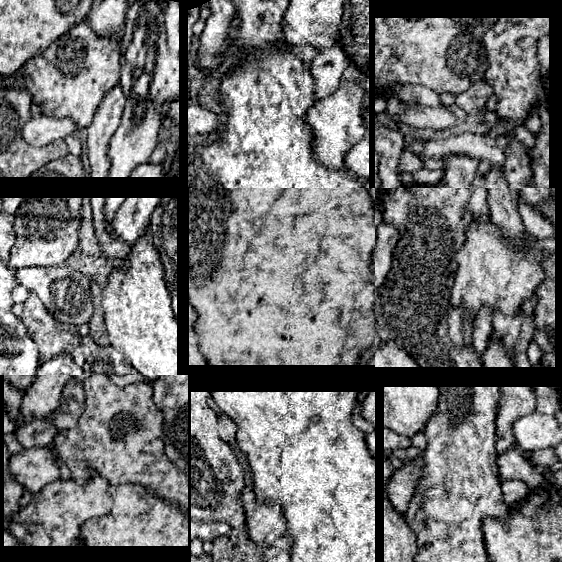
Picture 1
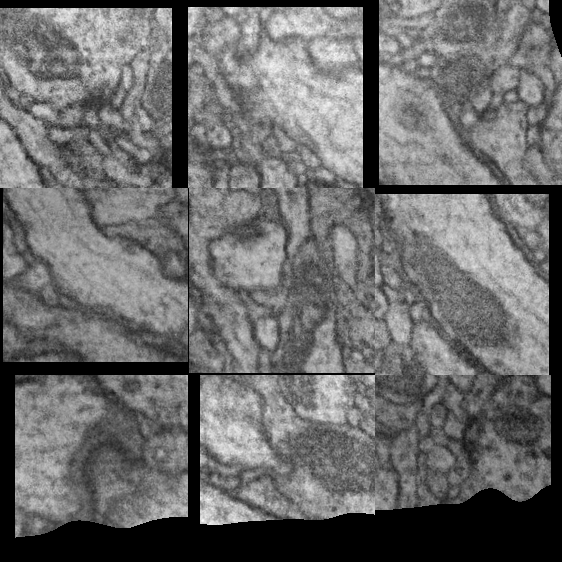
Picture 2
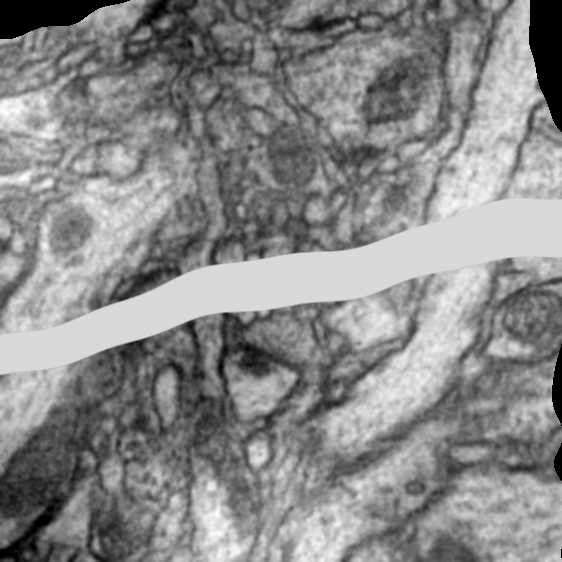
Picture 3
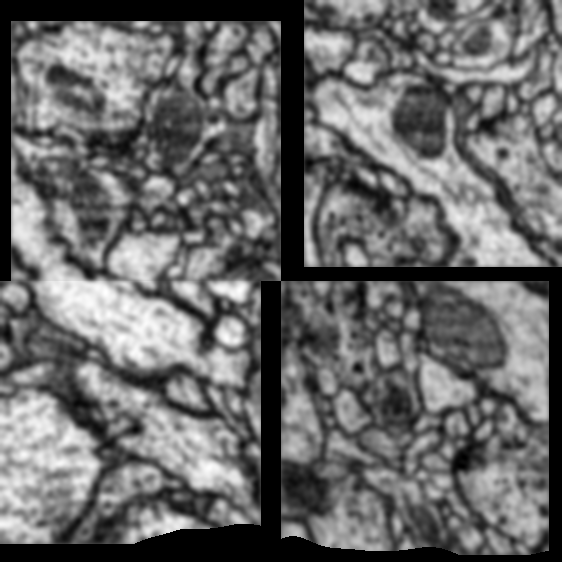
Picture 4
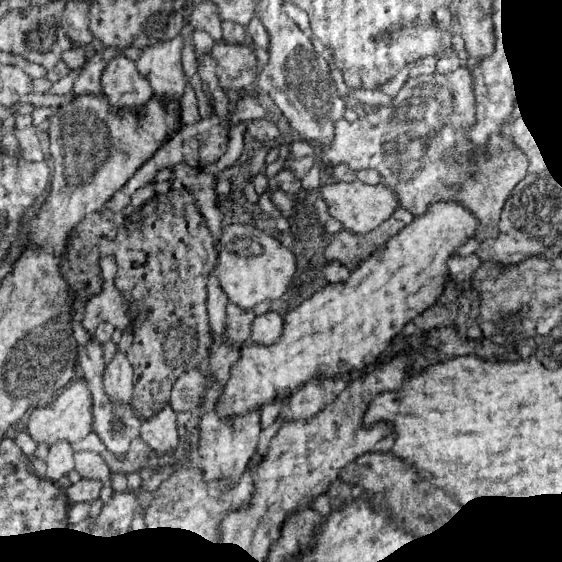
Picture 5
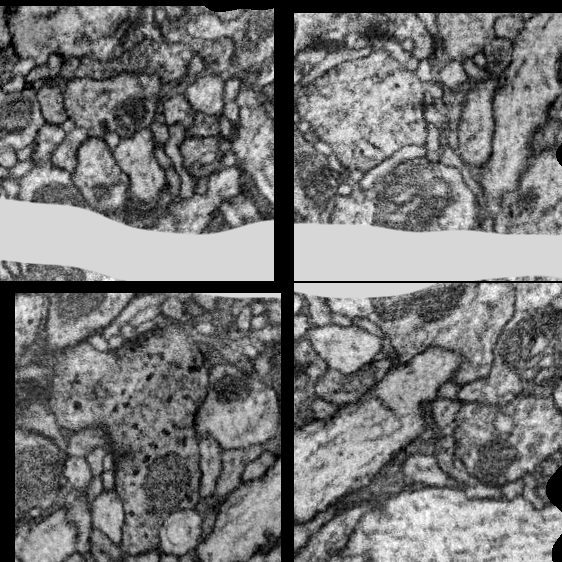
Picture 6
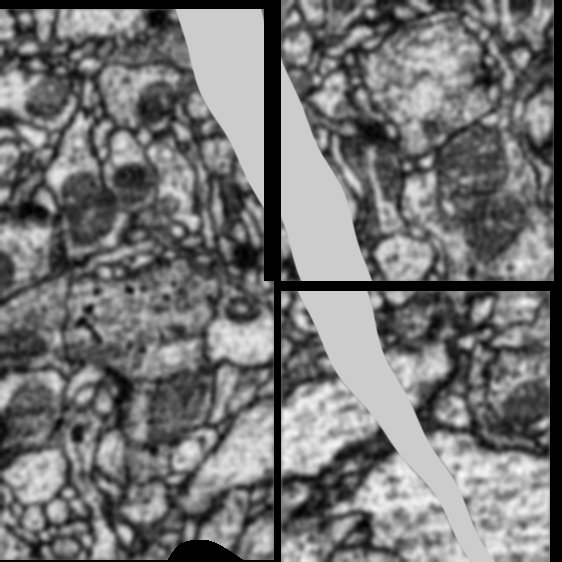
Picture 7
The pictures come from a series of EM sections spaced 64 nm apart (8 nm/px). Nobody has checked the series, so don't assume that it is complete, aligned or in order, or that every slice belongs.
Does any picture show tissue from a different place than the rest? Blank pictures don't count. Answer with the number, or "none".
1

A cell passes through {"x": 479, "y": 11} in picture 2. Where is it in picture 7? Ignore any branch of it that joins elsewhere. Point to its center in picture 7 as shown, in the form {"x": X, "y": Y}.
{"x": 7, "y": 155}

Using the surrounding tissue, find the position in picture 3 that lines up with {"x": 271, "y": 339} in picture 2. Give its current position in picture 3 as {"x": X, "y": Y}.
{"x": 254, "y": 462}

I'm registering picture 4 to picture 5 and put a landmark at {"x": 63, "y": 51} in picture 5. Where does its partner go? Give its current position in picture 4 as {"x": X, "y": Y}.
{"x": 425, "y": 24}

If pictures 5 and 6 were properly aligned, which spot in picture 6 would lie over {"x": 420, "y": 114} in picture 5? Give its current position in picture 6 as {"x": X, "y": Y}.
{"x": 415, "y": 199}

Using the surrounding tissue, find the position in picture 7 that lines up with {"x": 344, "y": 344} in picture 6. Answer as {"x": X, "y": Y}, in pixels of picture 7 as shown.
{"x": 407, "y": 255}

